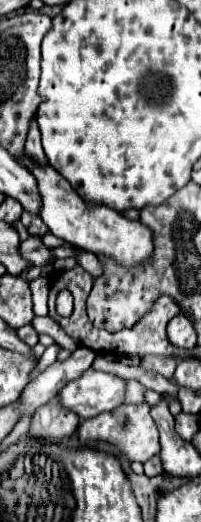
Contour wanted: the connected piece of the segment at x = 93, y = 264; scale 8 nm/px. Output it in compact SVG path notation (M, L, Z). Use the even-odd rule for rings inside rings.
M77 249L77 251L75 251L75 259L77 259L77 263L79 263L93 279L97 279L97 277L103 275L103 267L101 267L97 255L93 255L93 253L89 253L89 251L83 251L83 249Z

